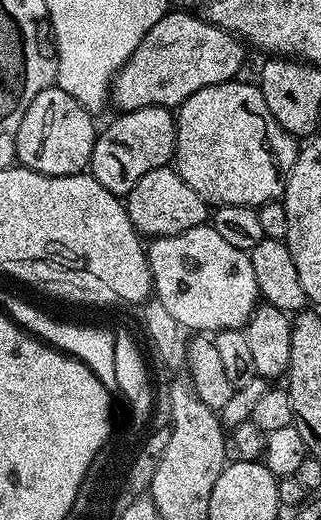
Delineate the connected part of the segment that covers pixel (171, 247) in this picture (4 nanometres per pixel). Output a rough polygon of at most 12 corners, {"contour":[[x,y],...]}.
{"contour":[[213,224],[155,237],[153,296],[183,330],[242,329],[247,250]]}

